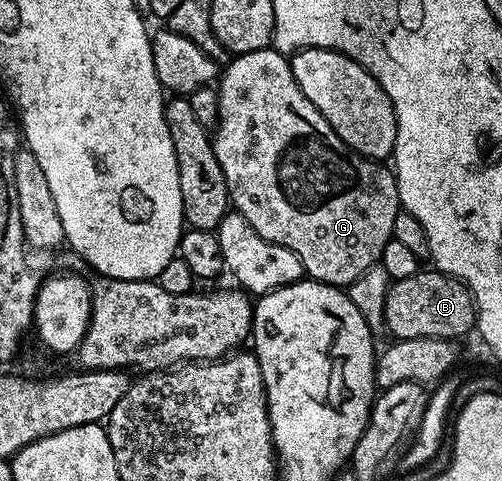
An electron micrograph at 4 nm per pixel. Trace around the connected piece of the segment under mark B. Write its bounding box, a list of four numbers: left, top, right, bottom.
[384,269,476,341]

